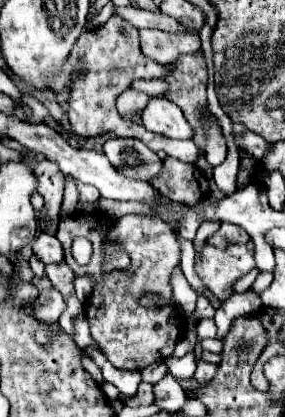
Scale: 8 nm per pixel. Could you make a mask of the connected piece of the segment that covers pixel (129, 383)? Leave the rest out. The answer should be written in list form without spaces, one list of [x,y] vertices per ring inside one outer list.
[[[88,347],[86,351],[90,353],[90,357],[92,357],[92,359],[98,363],[98,367],[102,369],[104,381],[114,383],[114,385],[120,389],[120,393],[124,393],[124,395],[134,395],[134,393],[136,393],[136,389],[138,389],[138,385],[140,385],[140,381],[142,381],[140,371],[120,371],[120,369],[116,369],[104,355],[100,355],[96,349]]]

